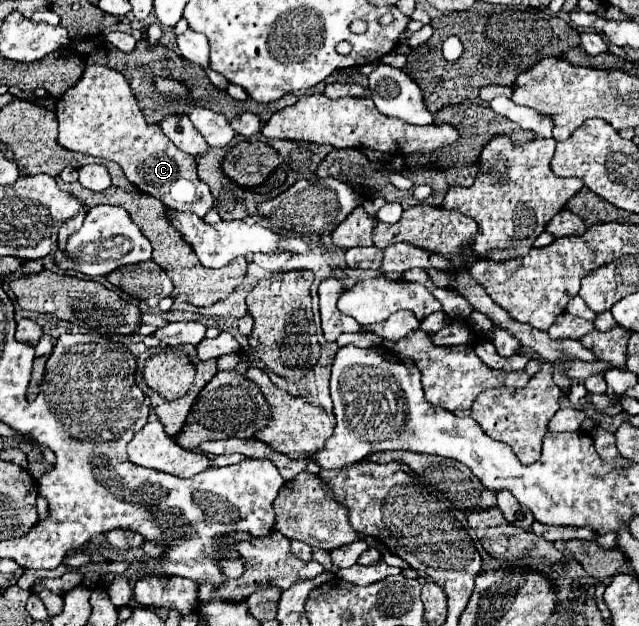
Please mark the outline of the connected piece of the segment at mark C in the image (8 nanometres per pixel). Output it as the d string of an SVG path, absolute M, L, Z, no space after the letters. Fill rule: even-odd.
M87 65L81 81L57 101L57 119L57 143L69 151L117 161L141 193L159 199L165 207L191 211L199 217L205 217L205 213L213 207L209 187L197 177L195 157L179 151L171 145L171 139L161 133L159 125L149 125L143 119L131 87L119 71L103 65Z

